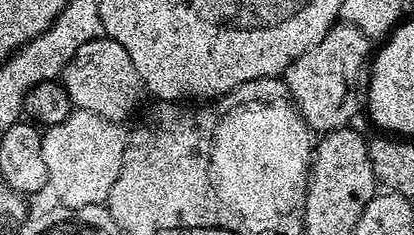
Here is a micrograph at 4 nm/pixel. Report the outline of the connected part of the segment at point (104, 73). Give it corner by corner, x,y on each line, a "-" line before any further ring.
102,36
79,47
65,65
61,82
77,109
99,115
108,121
124,122
136,107
143,86
141,76
135,69
131,55
119,43

